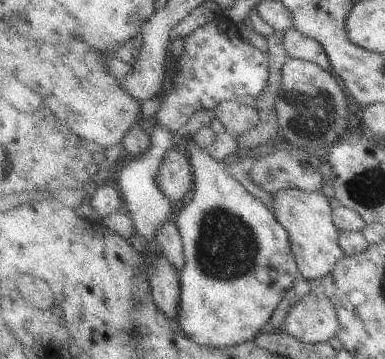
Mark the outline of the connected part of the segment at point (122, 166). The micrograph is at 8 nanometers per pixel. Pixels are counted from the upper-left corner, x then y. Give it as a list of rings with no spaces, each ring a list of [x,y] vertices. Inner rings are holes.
[[[155,120],[151,132],[153,134],[153,145],[148,153],[140,159],[128,157],[114,166],[118,172],[114,176],[114,181],[122,188],[125,196],[124,212],[128,213],[134,221],[134,226],[137,229],[136,235],[140,235],[145,239],[158,243],[157,236],[159,235],[160,227],[169,221],[172,214],[172,201],[169,196],[163,191],[163,188],[157,183],[160,169],[163,168],[165,156],[175,146],[179,145],[178,137],[167,128],[164,128]]]

